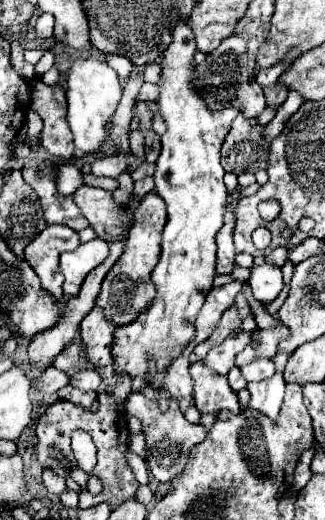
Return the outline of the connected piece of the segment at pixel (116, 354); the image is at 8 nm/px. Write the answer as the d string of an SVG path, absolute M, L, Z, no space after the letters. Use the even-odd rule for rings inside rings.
M179 18L173 28L173 42L165 48L161 54L161 80L159 80L159 98L155 100L155 106L167 126L167 132L161 136L161 152L155 166L155 190L167 204L167 222L163 228L163 242L161 242L161 258L155 270L151 272L151 280L155 284L155 298L139 316L115 330L115 342L113 342L113 360L117 366L117 372L127 372L129 376L145 378L147 370L147 358L155 358L159 368L167 368L167 360L171 356L177 356L193 338L195 338L195 318L201 310L205 296L211 290L211 282L215 276L215 234L223 226L223 208L227 202L227 188L223 184L225 170L221 166L221 144L229 132L229 126L233 118L239 114L235 108L223 108L223 110L209 110L199 96L199 92L193 86L195 76L195 62L193 56L197 52L193 30L189 26L187 18Z

